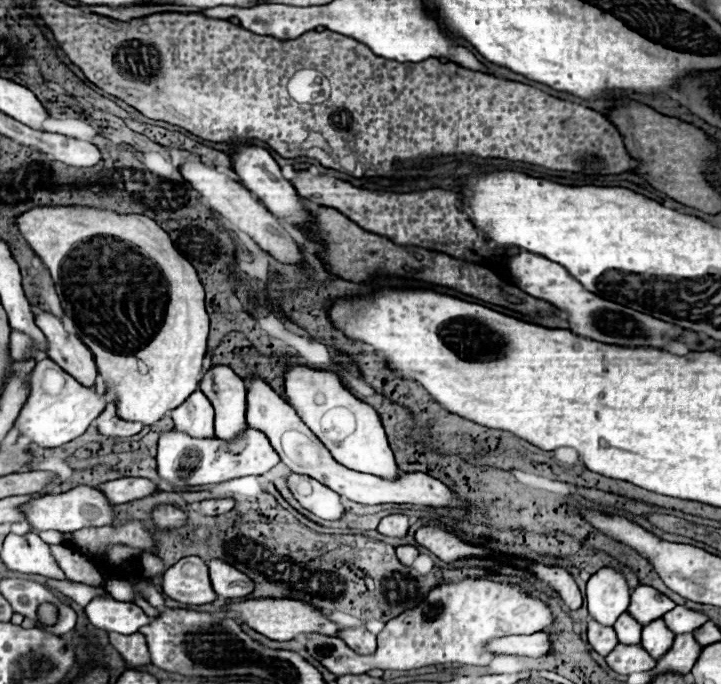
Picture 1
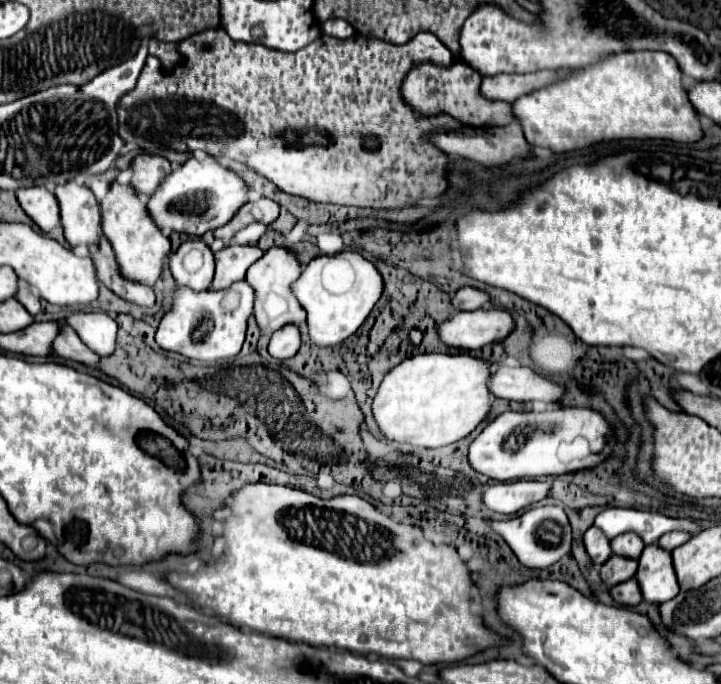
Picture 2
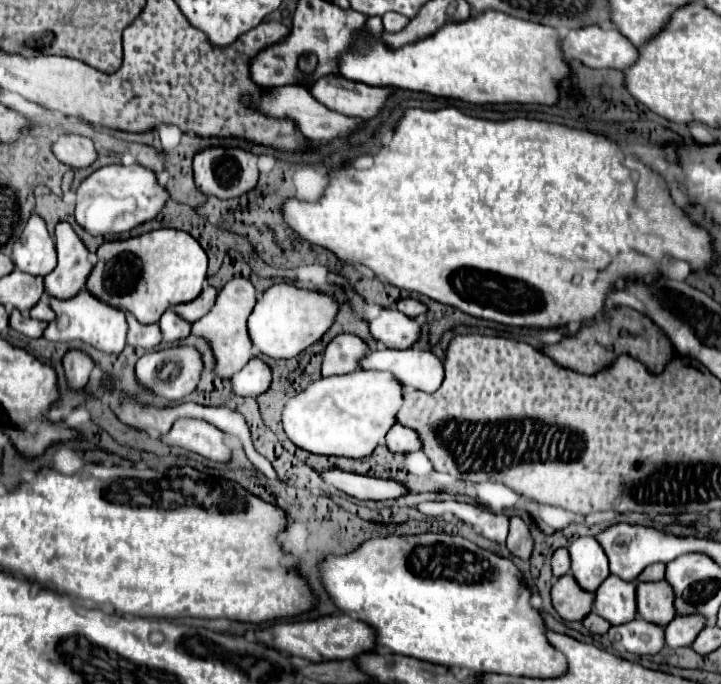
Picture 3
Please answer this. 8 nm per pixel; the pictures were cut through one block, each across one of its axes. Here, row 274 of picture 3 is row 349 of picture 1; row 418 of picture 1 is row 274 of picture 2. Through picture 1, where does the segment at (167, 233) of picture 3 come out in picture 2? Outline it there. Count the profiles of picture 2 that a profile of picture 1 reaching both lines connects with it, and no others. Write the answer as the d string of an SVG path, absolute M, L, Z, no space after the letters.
M114 180L106 196L100 200L100 212L102 212L104 236L110 240L116 252L116 260L120 264L122 274L126 274L126 278L134 282L152 286L162 274L164 254L170 252L170 240L160 232L156 222L150 218L146 204L138 198L132 186L124 186Z

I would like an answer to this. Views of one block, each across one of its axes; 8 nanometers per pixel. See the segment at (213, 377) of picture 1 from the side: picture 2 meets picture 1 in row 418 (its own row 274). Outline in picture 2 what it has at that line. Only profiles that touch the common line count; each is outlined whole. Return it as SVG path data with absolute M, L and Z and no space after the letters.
M238 244L216 252L216 274L214 274L212 288L222 290L242 280L246 276L246 270L258 258L262 258L262 254L264 252L258 246L238 246Z

